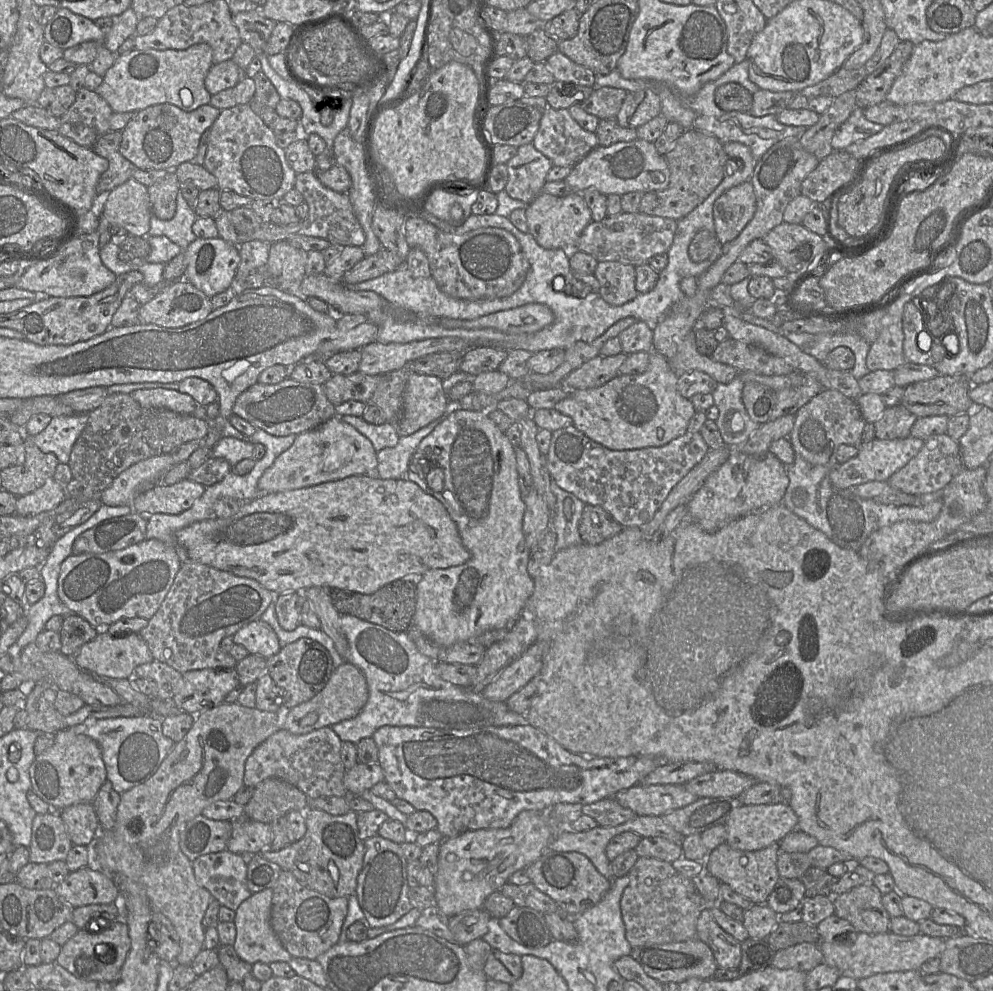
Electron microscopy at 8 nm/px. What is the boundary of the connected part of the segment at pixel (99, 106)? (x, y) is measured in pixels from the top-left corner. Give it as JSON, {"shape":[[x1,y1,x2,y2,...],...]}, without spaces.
{"shape":[[83,87,77,91,75,102,60,117,58,132,82,147,92,149,97,140,110,131,109,120,113,113,102,97]]}

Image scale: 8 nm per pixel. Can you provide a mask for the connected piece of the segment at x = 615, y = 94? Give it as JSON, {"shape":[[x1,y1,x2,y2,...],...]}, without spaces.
{"shape":[[605,86,594,89,580,106,599,119,615,119,626,95,624,89]]}

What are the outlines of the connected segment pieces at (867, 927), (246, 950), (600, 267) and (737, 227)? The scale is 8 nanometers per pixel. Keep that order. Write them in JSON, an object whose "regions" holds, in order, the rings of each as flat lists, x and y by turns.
{"regions":[[[864,884,833,896,834,915,848,921,856,933,889,932,891,917,882,905,882,894,873,884]],[[272,888,253,893,235,910,236,939,233,947,238,956,250,964,255,962,262,962,268,965,273,962,289,963,293,957,282,945,271,926,272,896]],[[601,261,598,262,594,275,600,283,599,294,612,306,621,306,639,294,633,265]],[[751,181,734,186,713,204,714,229,723,245,733,241,753,218,756,211,755,191]]]}

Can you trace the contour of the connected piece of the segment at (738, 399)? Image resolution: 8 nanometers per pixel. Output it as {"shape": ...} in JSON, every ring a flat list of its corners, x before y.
{"shape":[[737,375,729,383,718,383,712,392,719,411,716,424,725,445,730,448,741,446,760,426,750,418,744,407,743,386,742,379]]}

